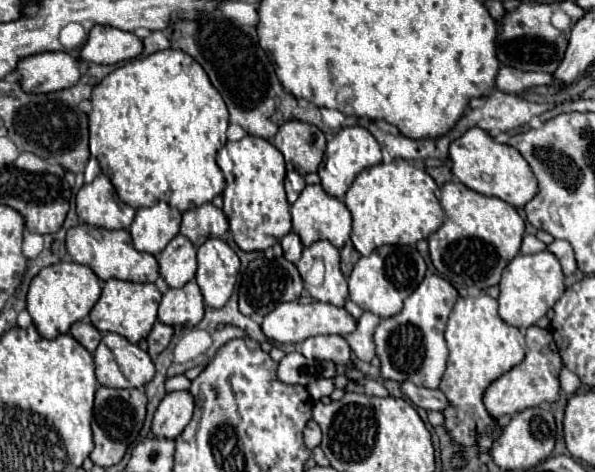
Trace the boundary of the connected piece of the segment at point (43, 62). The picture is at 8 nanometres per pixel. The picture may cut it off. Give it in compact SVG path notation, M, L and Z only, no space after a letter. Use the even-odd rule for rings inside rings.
M42 52L18 62L22 88L28 94L70 88L80 78L80 58L68 52Z

